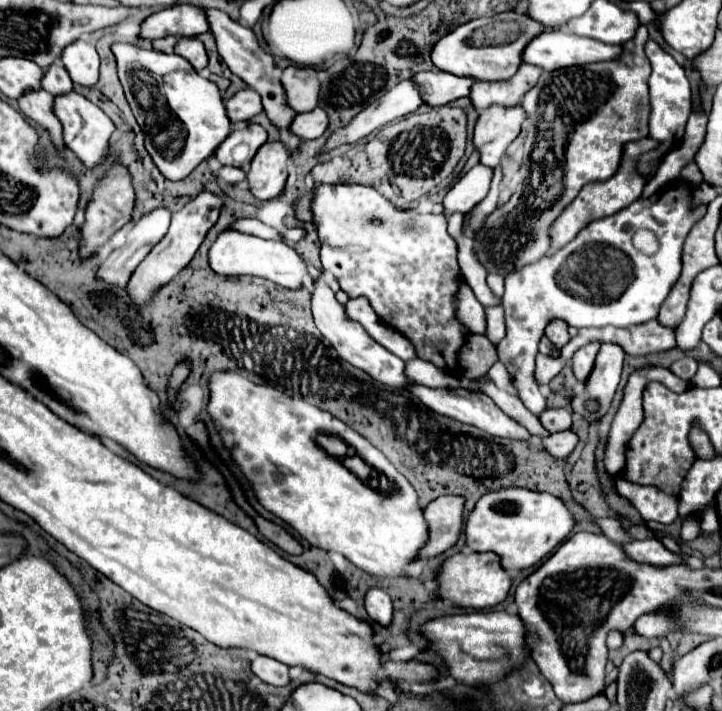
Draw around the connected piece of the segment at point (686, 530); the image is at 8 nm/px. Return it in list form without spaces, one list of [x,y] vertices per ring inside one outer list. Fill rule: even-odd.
[[[687,517],[687,521],[683,521],[683,529],[681,529],[681,535],[679,535],[679,541],[687,543],[687,541],[693,541],[697,535],[699,535],[699,521],[695,521],[695,517]]]

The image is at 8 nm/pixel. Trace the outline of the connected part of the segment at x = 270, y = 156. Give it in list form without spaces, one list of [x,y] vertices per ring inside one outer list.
[[[281,141],[261,145],[247,173],[247,181],[253,197],[267,201],[283,191],[283,185],[287,181],[287,167],[285,167],[287,159],[289,153],[285,145],[281,145]]]

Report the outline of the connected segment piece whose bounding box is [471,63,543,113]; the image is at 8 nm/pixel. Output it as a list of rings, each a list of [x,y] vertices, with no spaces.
[[[523,63],[521,69],[509,79],[509,81],[477,81],[471,89],[471,99],[477,111],[481,113],[493,103],[499,105],[519,105],[523,95],[537,85],[543,69],[537,69],[537,65]]]

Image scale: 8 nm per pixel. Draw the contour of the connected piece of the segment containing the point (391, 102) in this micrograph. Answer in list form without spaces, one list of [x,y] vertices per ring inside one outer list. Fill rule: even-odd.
[[[413,79],[401,81],[397,87],[393,87],[389,93],[385,93],[377,103],[363,109],[347,127],[337,129],[331,139],[325,145],[325,151],[331,151],[345,143],[357,143],[375,129],[379,129],[385,123],[391,123],[403,115],[409,115],[417,111],[425,101],[421,99],[421,93]]]

